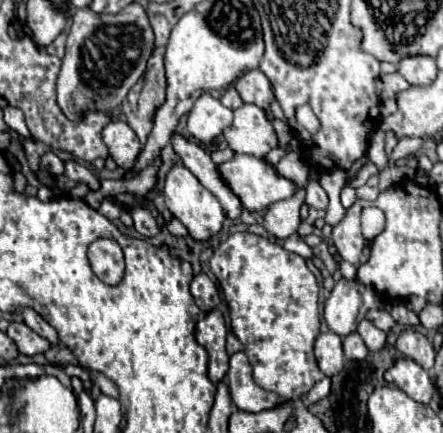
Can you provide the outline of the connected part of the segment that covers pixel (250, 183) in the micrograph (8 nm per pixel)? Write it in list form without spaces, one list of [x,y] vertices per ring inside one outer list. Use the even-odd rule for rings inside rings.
[[[235,154],[231,160],[217,166],[221,180],[231,188],[231,192],[241,200],[243,208],[249,212],[261,212],[269,204],[279,202],[283,198],[291,198],[297,192],[297,186],[293,182],[287,182],[283,176],[275,174],[275,168],[267,164],[263,158],[247,156],[247,154]]]

